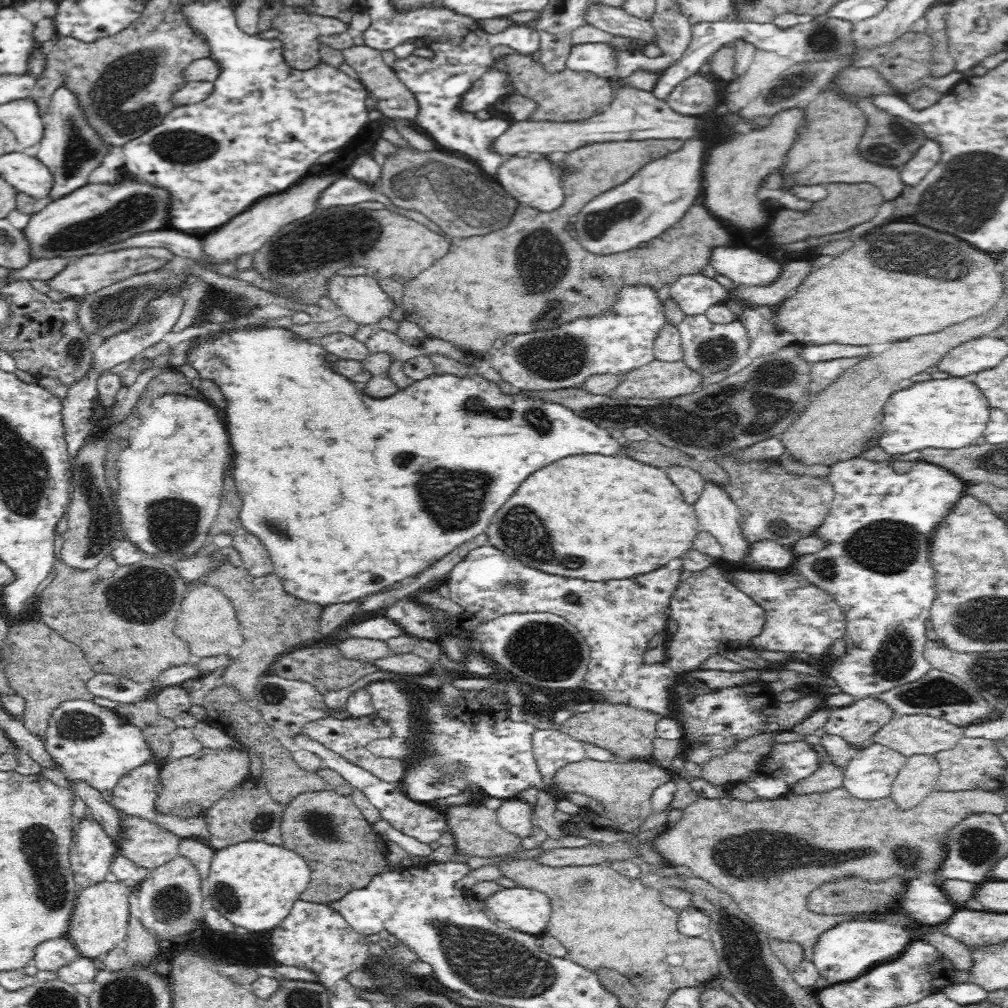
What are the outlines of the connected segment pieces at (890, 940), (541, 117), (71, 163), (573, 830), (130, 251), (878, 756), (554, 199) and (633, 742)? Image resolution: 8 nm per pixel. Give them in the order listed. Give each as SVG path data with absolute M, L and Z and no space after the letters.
M845 919L822 932L813 950L813 963L832 985L865 975L884 962L896 961L914 940L914 934L886 921Z
M531 54L507 55L509 83L514 94L532 101L532 112L524 120L530 122L578 122L599 114L615 98L612 80L593 72L576 71L565 65L558 71L548 71Z
M64 71L56 88L48 96L48 106L44 114L41 114L43 132L38 144L37 157L54 177L51 190L53 200L86 186L90 182L90 174L102 166L104 158L110 154L112 148L112 144L103 139L87 117L87 111L83 109L79 95L72 89L70 80L70 74Z
M583 759L561 768L554 776L553 795L555 799L564 797L570 792L586 794L588 798L602 804L602 816L586 808L580 808L566 823L560 824L562 836L571 834L578 836L584 830L612 830L617 832L633 832L644 824L646 817L653 813L653 792L658 786L672 780L667 772L658 764L647 762L606 763Z
M130 247L120 250L102 250L101 252L84 255L75 258L66 266L66 270L60 272L50 285L55 290L68 292L70 296L82 296L92 294L101 288L116 284L116 282L130 278L133 275L157 271L168 265L176 255L166 247Z
M876 743L854 750L843 768L841 788L861 801L875 801L888 797L892 779L904 766L907 758Z
M524 153L504 157L491 175L504 192L508 193L517 204L537 210L552 211L561 206L563 186L560 185L558 170L555 163L548 159L547 154Z
M593 703L593 710L576 713L560 726L560 731L580 742L592 742L600 747L612 750L612 753L624 757L644 757L652 753L654 740L658 738L656 726L661 720L656 714L642 710L629 709L626 706L608 706Z

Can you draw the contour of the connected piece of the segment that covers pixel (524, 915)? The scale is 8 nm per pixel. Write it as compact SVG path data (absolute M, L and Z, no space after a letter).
M525 887L499 890L485 900L485 910L498 922L527 935L544 933L553 908L544 891Z

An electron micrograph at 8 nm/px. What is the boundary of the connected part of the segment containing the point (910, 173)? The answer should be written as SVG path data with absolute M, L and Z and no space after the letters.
M927 138L924 144L914 153L912 160L898 169L898 174L904 185L916 185L926 173L940 162L941 144L933 138Z

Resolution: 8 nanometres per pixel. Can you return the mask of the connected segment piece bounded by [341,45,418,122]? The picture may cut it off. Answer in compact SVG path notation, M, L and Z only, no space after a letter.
M364 45L353 46L341 50L342 58L345 63L357 72L358 79L365 83L368 96L372 96L375 100L375 109L379 110L383 115L390 118L406 118L408 121L414 122L418 120L416 112L418 105L414 95L402 84L402 81L396 77L396 73L392 68L388 67L382 60L382 55L374 49L369 49Z

